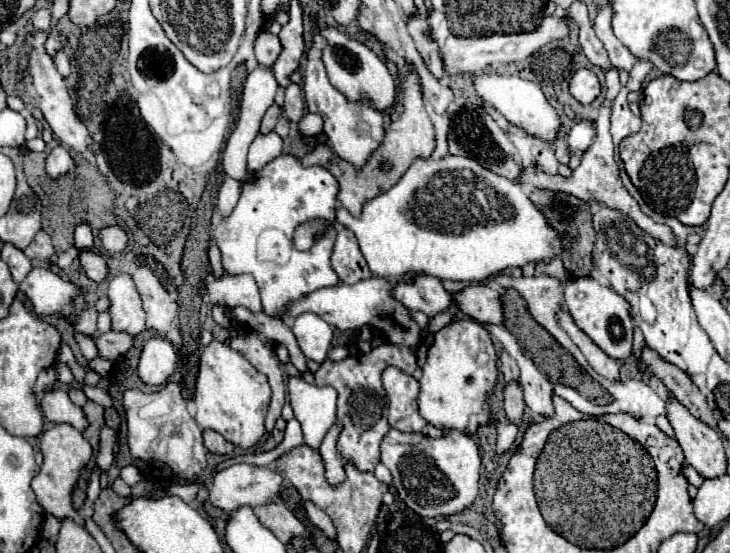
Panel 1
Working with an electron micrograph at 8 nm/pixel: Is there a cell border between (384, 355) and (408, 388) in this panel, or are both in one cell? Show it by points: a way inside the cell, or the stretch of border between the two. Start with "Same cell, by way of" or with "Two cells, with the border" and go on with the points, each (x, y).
Two cells, with the border (391, 428), (387, 420), (389, 415), (388, 396), (382, 385), (382, 373), (388, 367), (394, 366), (407, 374), (411, 374)

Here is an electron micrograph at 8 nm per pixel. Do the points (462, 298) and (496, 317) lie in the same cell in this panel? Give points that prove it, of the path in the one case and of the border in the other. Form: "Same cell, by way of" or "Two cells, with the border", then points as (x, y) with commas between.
Same cell, by way of (485, 306)

